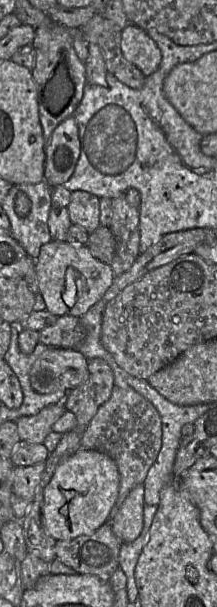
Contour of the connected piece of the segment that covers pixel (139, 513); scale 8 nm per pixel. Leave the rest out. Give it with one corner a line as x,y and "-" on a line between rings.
144,482
136,485
112,519
111,527
121,543
134,541
143,528

